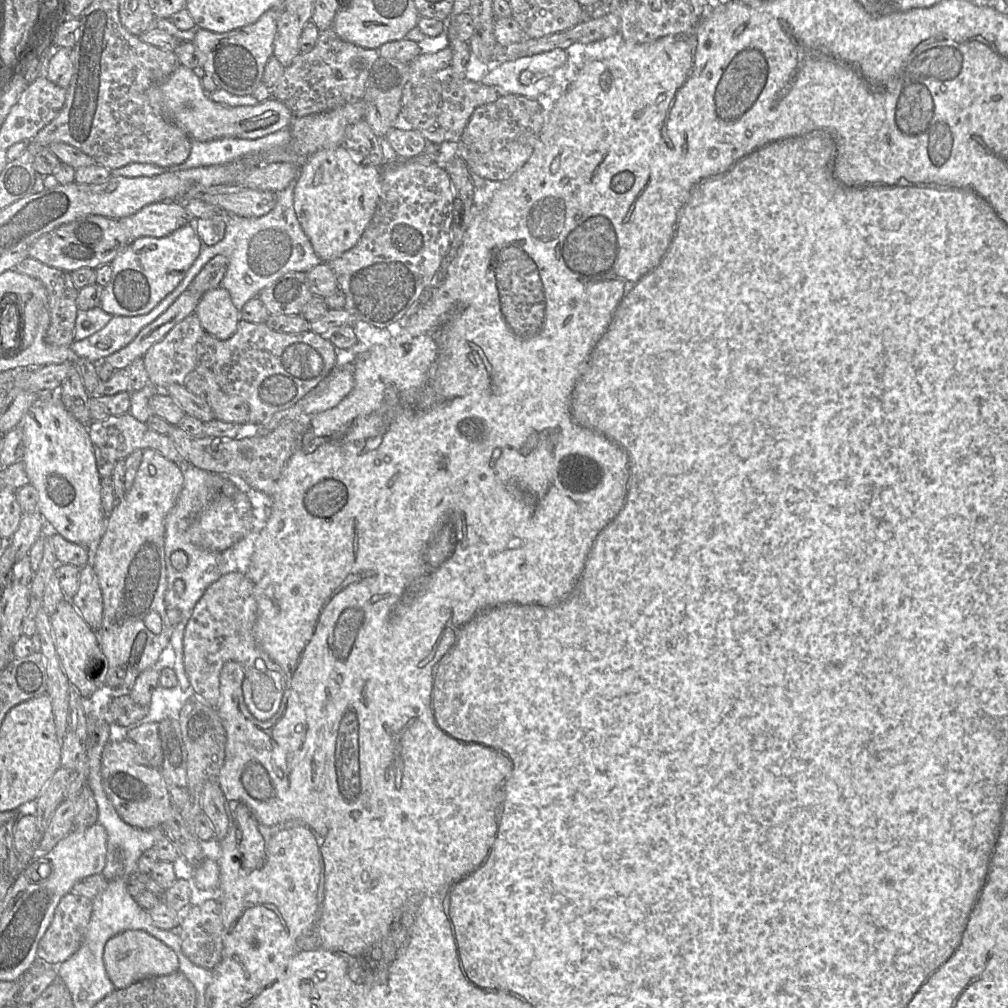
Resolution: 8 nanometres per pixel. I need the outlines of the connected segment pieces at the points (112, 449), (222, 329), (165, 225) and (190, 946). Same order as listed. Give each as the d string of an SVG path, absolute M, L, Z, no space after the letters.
M130 412L120 416L111 416L103 421L92 422L89 426L89 437L94 450L96 466L101 478L111 477L116 463L125 460L137 449L154 449L177 465L187 460L182 456L173 440L167 434L160 434L140 422Z
M222 286L205 292L194 311L200 320L203 329L213 337L226 340L230 338L236 331L240 320L240 312L232 302L230 293Z
M185 202L152 203L118 221L129 234L131 242L143 236L165 237L183 225L193 222L183 203Z
M208 900L200 905L191 905L183 913L177 930L182 939L183 953L197 966L215 968L221 961L223 944L222 906L219 901Z

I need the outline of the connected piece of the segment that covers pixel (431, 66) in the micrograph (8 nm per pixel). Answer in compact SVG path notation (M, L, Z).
M446 47L432 54L420 54L409 64L409 81L403 89L401 105L406 105L411 99L413 88L439 81L435 79L435 74L447 68L452 60L452 49Z

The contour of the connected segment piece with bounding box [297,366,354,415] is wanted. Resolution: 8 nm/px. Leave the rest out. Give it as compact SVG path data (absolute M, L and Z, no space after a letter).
M335 368L316 387L298 400L301 414L313 415L337 406L353 389L352 372Z

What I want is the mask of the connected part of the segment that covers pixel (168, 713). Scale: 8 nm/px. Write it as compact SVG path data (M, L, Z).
M179 685L174 687L157 686L151 695L148 704L148 713L142 719L143 723L157 722L171 718L179 721L180 710L186 700L195 694L192 685L182 689Z

